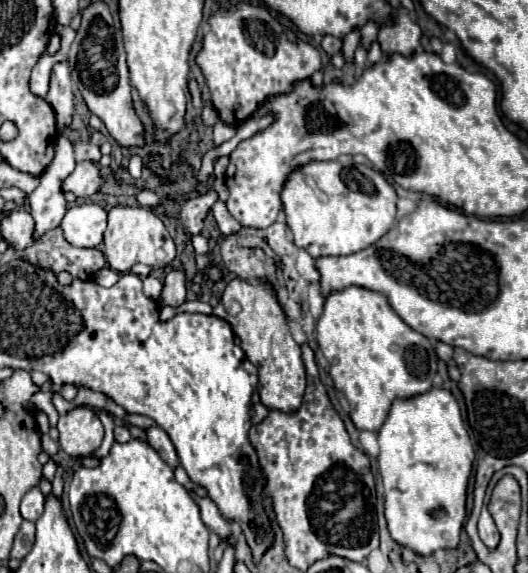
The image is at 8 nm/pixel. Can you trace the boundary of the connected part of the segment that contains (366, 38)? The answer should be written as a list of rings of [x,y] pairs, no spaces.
[[[368,21],[362,29],[360,29],[360,35],[362,35],[362,43],[366,47],[370,47],[370,43],[376,39],[378,35],[378,23],[376,21]]]

